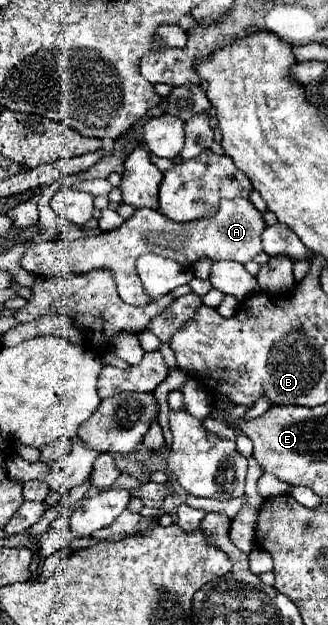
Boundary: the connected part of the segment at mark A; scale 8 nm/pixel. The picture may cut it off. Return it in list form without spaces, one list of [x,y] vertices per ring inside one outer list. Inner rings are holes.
[[[222,199],[220,207],[214,215],[202,217],[188,223],[168,221],[156,209],[136,209],[136,213],[122,223],[122,227],[100,233],[94,237],[84,237],[76,241],[56,239],[38,243],[28,249],[22,257],[20,265],[28,273],[36,277],[54,277],[54,275],[84,275],[94,269],[108,269],[118,287],[118,295],[122,301],[134,306],[144,306],[150,303],[142,282],[136,273],[136,259],[144,253],[154,253],[166,259],[172,259],[180,265],[194,265],[198,259],[208,257],[212,261],[238,261],[248,263],[258,253],[262,253],[262,231],[266,229],[264,215],[252,205],[250,199]]]

